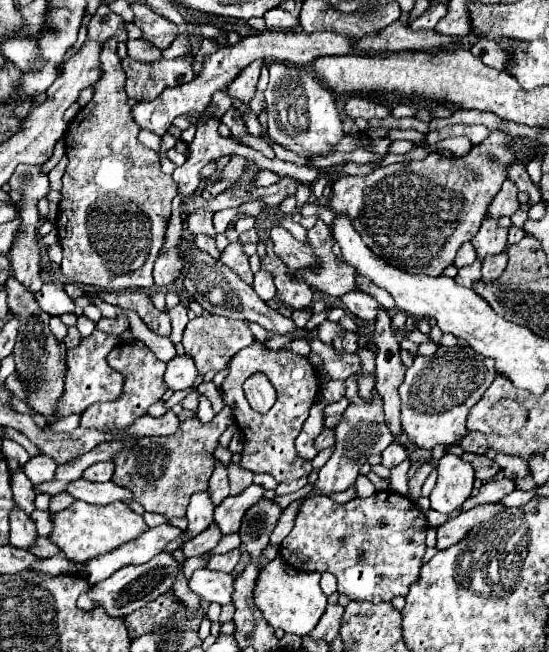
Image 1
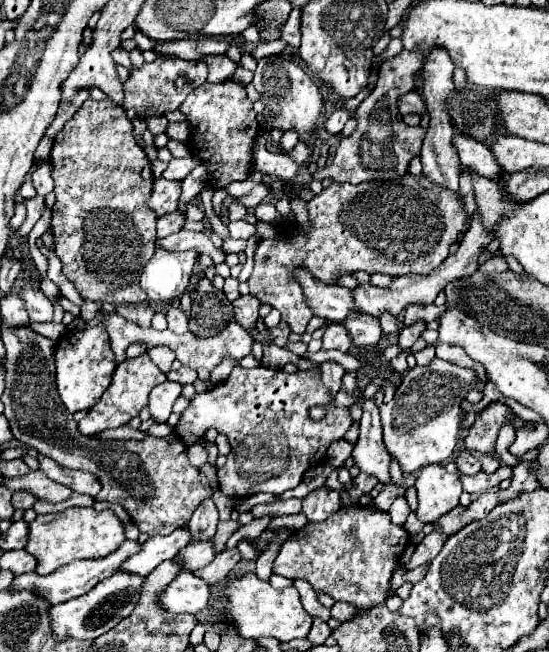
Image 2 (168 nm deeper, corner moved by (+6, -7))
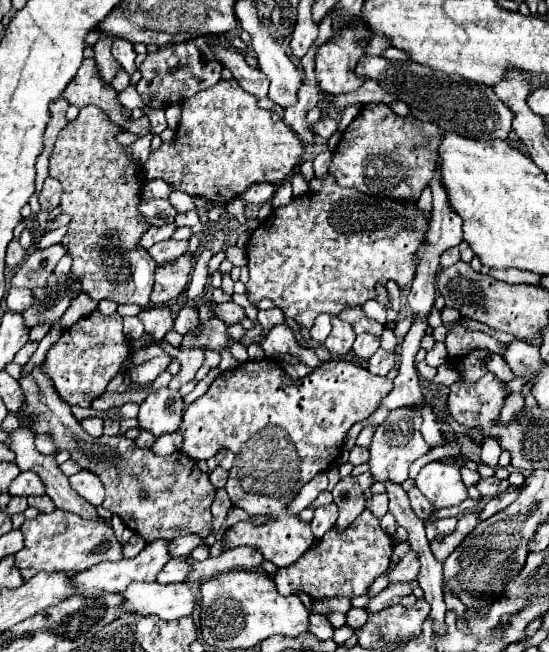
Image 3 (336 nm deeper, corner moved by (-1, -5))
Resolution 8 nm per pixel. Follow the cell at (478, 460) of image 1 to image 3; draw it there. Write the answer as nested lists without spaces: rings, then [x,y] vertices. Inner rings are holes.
[[[488,477],[488,479],[480,479],[476,483],[476,489],[480,491],[482,497],[496,497],[500,493],[504,493],[508,487],[506,479],[498,479],[498,477]]]

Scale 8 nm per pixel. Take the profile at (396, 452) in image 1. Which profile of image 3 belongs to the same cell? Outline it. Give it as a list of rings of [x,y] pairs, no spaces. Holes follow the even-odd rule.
[[[362,473],[358,477],[350,475],[336,483],[336,487],[332,489],[332,495],[334,495],[334,503],[340,509],[340,515],[336,521],[338,529],[344,529],[346,525],[350,525],[350,521],[354,521],[354,517],[360,515],[360,511],[366,507],[364,491],[370,489],[372,485],[374,485],[372,473]]]

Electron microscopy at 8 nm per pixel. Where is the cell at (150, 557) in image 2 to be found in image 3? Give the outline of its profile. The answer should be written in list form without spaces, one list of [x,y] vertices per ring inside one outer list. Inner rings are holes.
[[[156,539],[152,543],[148,543],[136,557],[132,559],[122,559],[116,563],[102,563],[102,565],[94,565],[94,569],[86,569],[82,573],[78,573],[74,579],[78,581],[78,593],[84,597],[94,597],[100,595],[104,591],[110,593],[122,593],[130,583],[154,583],[156,575],[162,571],[162,567],[170,561],[170,541],[168,539]]]

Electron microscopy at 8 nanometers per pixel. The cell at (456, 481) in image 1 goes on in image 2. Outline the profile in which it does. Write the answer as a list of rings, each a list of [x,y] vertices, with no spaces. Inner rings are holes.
[[[443,465],[423,467],[417,475],[415,489],[419,501],[415,515],[423,523],[437,521],[441,515],[449,513],[453,507],[459,505],[461,481],[457,475],[445,471]]]

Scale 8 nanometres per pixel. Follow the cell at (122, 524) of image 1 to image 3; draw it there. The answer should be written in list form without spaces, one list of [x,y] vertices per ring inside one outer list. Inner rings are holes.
[[[54,509],[52,513],[40,513],[36,519],[24,521],[24,549],[18,551],[16,565],[24,579],[30,579],[38,571],[66,571],[80,573],[102,561],[118,561],[122,559],[122,545],[118,543],[110,521],[106,519],[82,519],[70,511]]]

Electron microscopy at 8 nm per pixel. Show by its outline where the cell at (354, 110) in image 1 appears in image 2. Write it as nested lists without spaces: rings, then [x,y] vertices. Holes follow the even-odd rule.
[[[337,109],[337,111],[335,111],[335,113],[333,113],[333,115],[331,115],[331,117],[325,121],[325,131],[327,131],[329,135],[341,133],[349,117],[351,117],[351,115],[349,115],[345,109]]]

